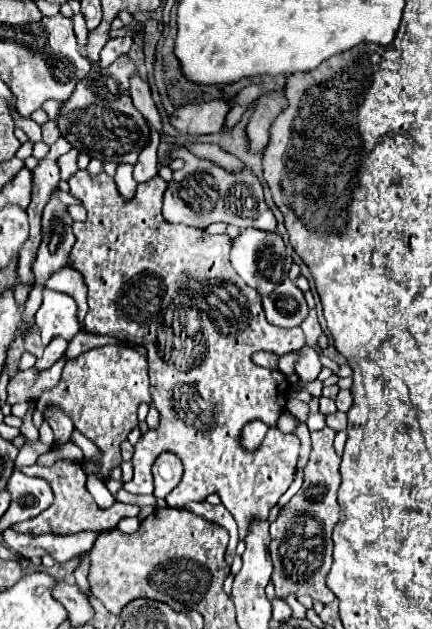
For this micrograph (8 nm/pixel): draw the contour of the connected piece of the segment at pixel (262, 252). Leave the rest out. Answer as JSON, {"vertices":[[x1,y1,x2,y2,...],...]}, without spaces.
{"vertices":[[246,228,232,240,230,262,232,262,232,268,238,272,238,276,248,286,262,292,262,296,272,292,288,276,288,270,292,266,292,258,286,254,286,246,284,246,280,234,264,232,264,230,256,230,256,228]]}

